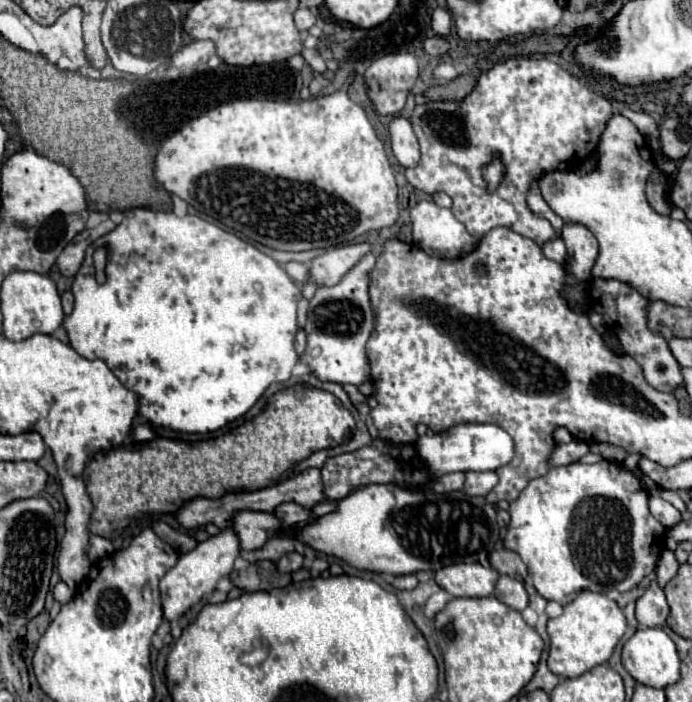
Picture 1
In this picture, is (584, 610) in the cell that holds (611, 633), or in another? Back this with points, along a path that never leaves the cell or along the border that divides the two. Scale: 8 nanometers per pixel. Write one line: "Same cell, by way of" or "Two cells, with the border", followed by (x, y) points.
Same cell, by way of (613, 631), (602, 618)

